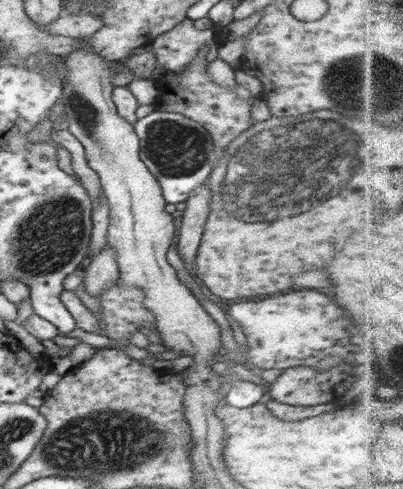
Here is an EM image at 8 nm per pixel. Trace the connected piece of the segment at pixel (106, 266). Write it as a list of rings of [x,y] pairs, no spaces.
[[[105,245],[96,257],[87,260],[84,267],[84,290],[94,297],[110,289],[119,276],[115,251],[109,245]]]

